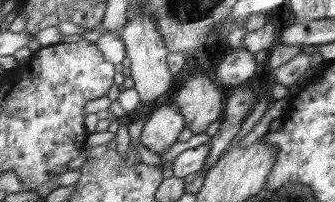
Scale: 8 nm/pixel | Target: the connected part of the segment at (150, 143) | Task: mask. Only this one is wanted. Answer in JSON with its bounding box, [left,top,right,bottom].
[139,104,185,155]

